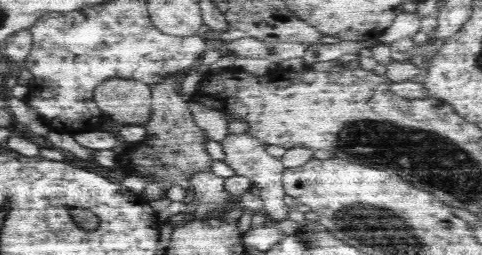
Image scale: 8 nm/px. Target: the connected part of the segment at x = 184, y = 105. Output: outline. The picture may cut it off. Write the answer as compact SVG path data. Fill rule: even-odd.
M178 73L168 74L172 74L172 78L151 85L152 114L145 126L147 136L130 148L127 154L116 156L115 172L126 175L137 174L149 180L145 190L141 192L146 201L163 199L169 195L166 188L172 184L184 189L191 188L188 180L196 172L206 172L212 168L213 158L206 151L208 134L206 130L202 130L194 123L194 117L188 109L188 102L184 102L179 94L184 74L181 73L180 76Z

